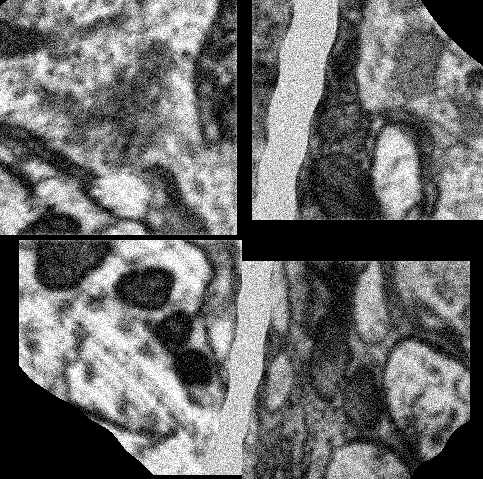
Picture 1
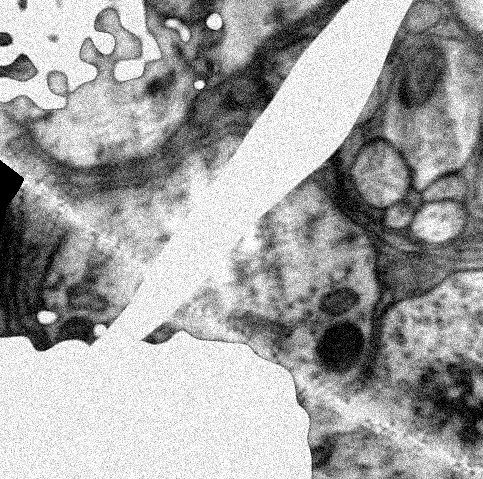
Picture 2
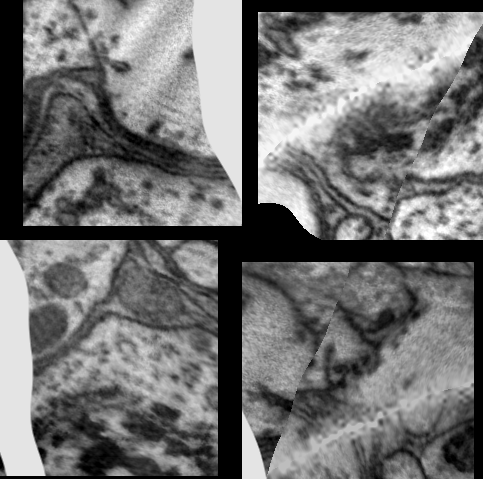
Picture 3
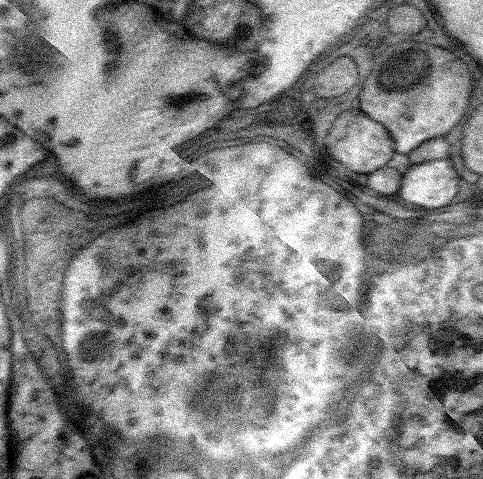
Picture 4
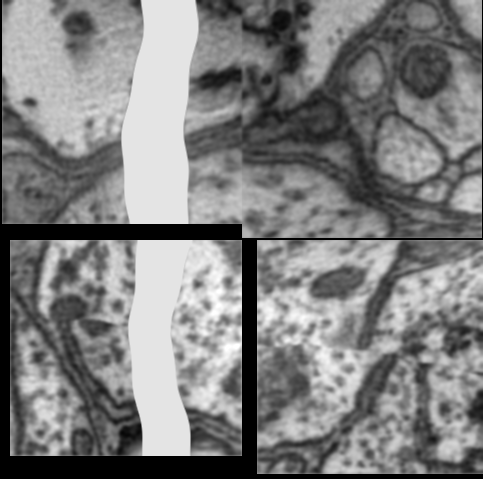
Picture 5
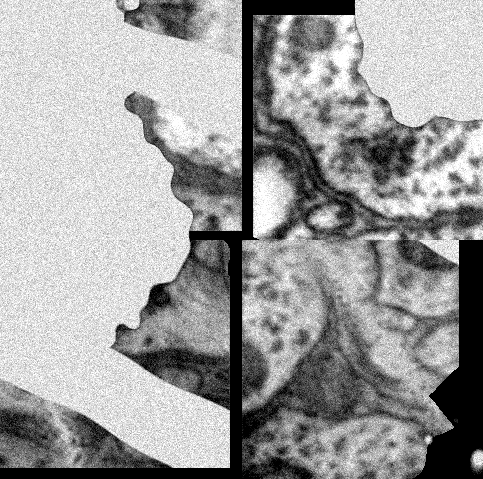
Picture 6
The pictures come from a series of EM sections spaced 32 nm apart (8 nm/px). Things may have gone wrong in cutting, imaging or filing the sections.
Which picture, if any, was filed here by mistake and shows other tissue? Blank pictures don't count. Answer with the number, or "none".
1

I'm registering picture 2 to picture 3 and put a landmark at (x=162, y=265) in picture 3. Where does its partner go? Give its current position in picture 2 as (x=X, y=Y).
(x=407, y=243)

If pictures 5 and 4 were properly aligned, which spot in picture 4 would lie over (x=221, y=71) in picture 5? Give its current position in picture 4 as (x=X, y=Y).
(x=183, y=91)

